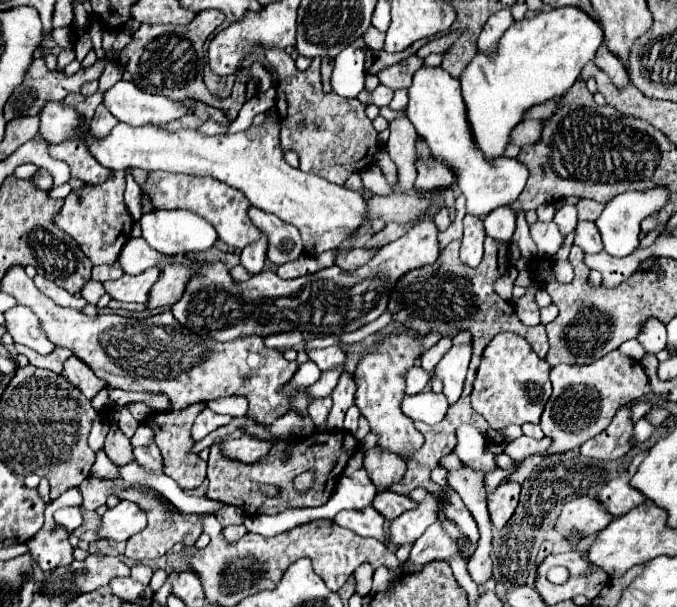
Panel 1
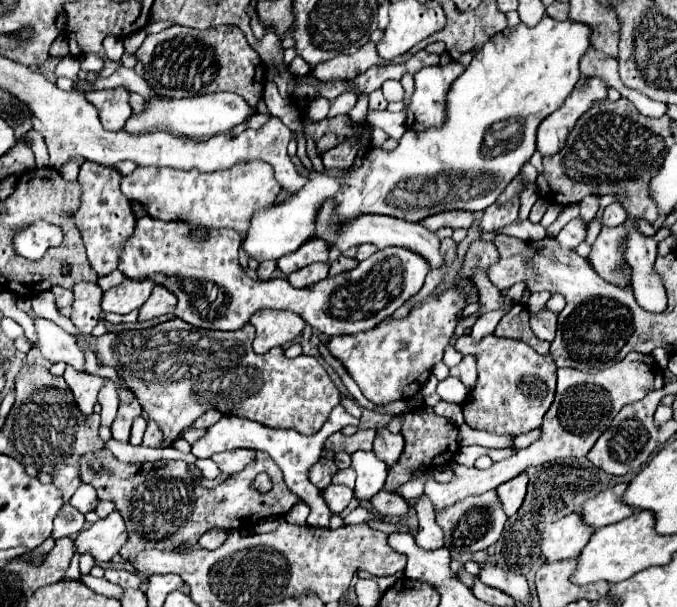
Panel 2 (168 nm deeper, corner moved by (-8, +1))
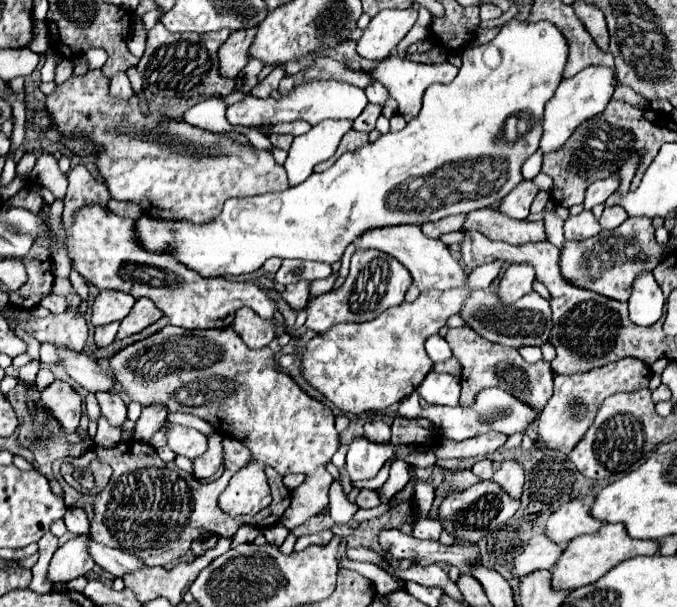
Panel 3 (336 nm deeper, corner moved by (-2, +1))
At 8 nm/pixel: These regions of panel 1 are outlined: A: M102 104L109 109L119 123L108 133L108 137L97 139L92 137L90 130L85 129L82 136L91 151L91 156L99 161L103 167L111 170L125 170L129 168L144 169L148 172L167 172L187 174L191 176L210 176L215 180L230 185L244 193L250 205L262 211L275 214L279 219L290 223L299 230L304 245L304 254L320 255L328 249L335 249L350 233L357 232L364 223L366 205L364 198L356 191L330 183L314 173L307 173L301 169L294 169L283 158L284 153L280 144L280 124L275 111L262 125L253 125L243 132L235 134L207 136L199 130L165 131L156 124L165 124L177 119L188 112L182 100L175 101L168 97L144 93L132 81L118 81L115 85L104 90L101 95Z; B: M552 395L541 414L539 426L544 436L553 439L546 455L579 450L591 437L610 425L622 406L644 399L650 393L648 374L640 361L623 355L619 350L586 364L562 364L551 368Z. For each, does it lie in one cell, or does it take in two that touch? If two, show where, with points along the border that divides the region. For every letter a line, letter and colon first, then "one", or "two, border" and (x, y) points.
A: two, border (119, 122), (135, 126), (149, 123), (155, 125)
B: one

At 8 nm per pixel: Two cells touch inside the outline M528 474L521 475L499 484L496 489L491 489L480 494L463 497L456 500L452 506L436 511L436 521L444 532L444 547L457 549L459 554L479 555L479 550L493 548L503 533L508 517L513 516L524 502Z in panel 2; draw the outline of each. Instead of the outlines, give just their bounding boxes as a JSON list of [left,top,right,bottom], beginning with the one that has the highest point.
[[496,471,528,517],[436,489,508,555]]

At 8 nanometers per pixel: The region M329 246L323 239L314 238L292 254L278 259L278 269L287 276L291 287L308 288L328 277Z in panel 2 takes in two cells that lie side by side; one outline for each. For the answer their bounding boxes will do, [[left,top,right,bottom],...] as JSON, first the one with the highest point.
[[278,238,329,277],[287,263,329,289]]

